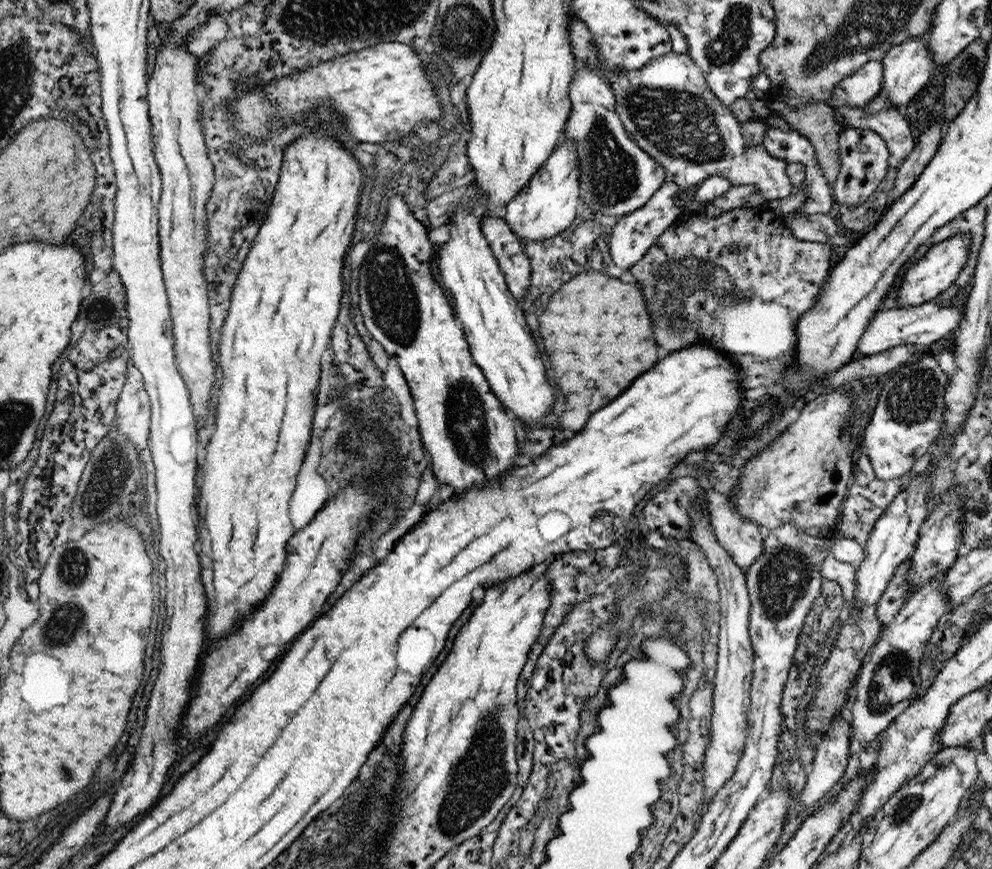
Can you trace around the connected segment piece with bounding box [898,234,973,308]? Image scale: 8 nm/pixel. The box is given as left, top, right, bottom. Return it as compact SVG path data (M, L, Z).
M958 234L948 240L933 245L929 251L912 265L906 272L898 290L898 308L908 308L933 301L944 292L955 280L970 269L970 250L972 238L970 234Z

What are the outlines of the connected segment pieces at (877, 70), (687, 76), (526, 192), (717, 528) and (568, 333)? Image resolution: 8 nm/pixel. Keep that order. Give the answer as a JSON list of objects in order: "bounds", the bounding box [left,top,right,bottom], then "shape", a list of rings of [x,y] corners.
[{"bounds":[828,60,882,107],"shape":[[[882,60],[868,61],[860,70],[847,76],[834,87],[828,104],[830,107],[844,103],[851,107],[864,107],[878,96],[882,87]]]},{"bounds":[609,52,796,203],"shape":[[[670,52],[659,59],[650,61],[648,65],[644,66],[644,69],[614,71],[609,74],[609,82],[612,82],[613,93],[617,99],[617,113],[620,115],[621,121],[624,123],[628,134],[638,146],[642,147],[642,150],[647,151],[665,167],[666,180],[669,180],[671,183],[676,183],[679,186],[679,193],[698,190],[706,180],[714,175],[720,175],[727,178],[734,187],[737,187],[738,185],[754,185],[756,190],[758,190],[758,193],[766,198],[767,203],[780,198],[786,198],[795,192],[796,189],[787,175],[788,162],[773,157],[771,154],[768,154],[767,148],[759,146],[758,144],[747,146],[747,140],[743,137],[743,130],[748,125],[742,125],[742,123],[740,123],[740,121],[731,113],[729,107],[724,106],[720,100],[718,100],[718,97],[710,90],[705,71],[697,65],[696,61],[694,61],[689,53]]]},{"bounds":[504,139,581,242],"shape":[[[572,139],[560,141],[557,150],[545,166],[521,190],[518,196],[506,206],[504,220],[519,240],[542,242],[546,238],[561,235],[576,218],[578,196],[581,196],[581,166],[577,159],[578,149]]]},{"bounds":[705,491,764,572],"shape":[[[717,491],[705,502],[713,531],[722,548],[744,572],[762,554],[764,538],[756,524],[743,519],[728,498]]]},{"bounds":[540,272,658,432],"shape":[[[584,272],[566,282],[566,288],[562,284],[562,288],[550,298],[550,308],[546,308],[546,312],[540,316],[540,334],[546,344],[544,352],[550,358],[550,366],[556,372],[554,376],[566,402],[566,408],[560,416],[562,428],[574,428],[576,432],[582,430],[592,412],[612,402],[634,382],[634,378],[648,372],[656,364],[658,344],[656,340],[646,338],[646,334],[650,334],[650,328],[652,320],[648,316],[642,290],[636,282],[626,284],[602,272]]]}]

